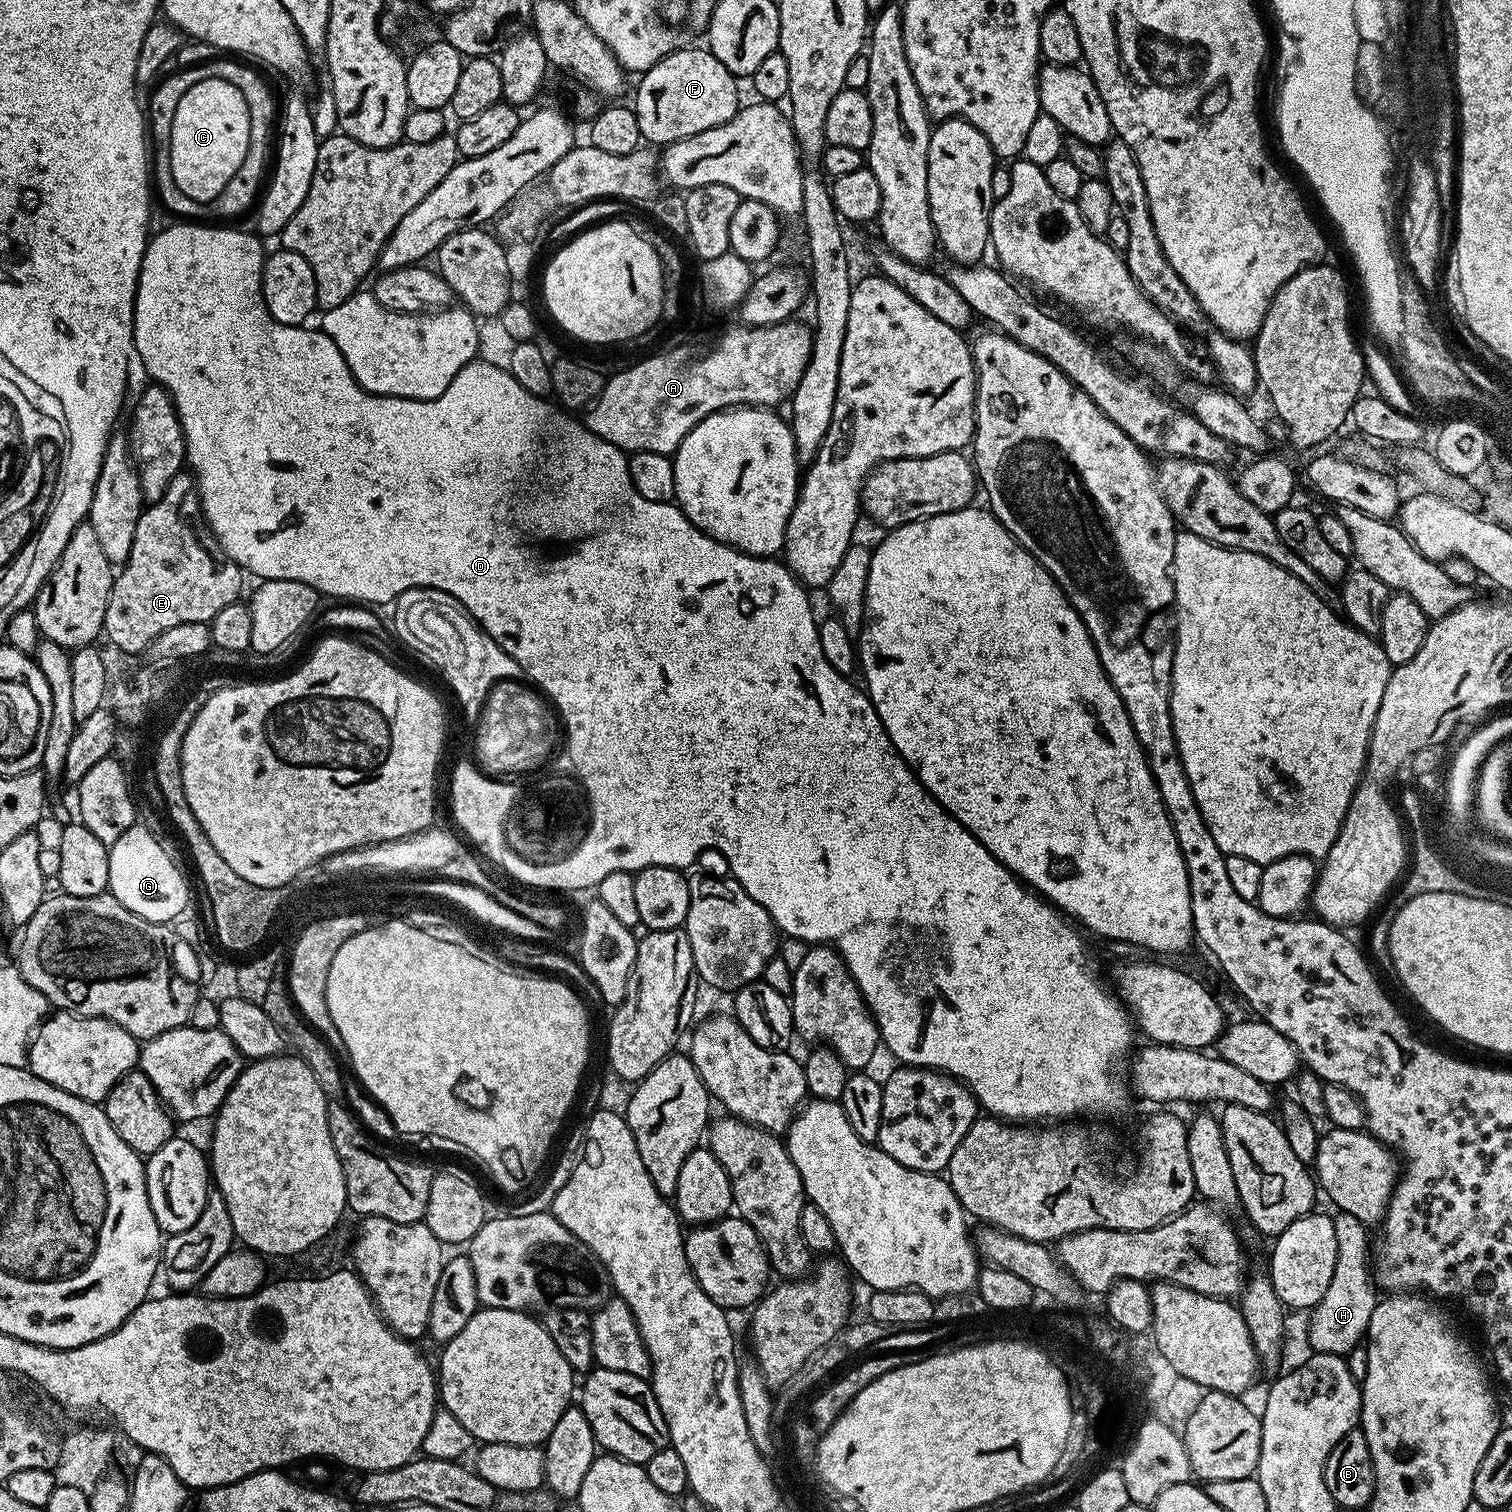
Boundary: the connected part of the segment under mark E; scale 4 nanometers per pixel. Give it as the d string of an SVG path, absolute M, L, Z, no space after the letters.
M181 470L170 482L166 494L158 502L148 504L138 526L134 530L134 546L130 558L119 569L112 581L112 593L106 606L103 635L107 641L127 654L147 653L152 643L163 631L182 623L208 624L226 606L241 599L245 573L224 552L220 541L212 535L211 528L205 523L204 507L200 504L198 481L191 471Z

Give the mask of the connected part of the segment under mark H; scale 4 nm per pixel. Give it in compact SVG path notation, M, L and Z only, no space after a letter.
M1337 1211L1334 1216L1334 1230L1338 1234L1338 1262L1334 1262L1334 1278L1330 1278L1330 1287L1322 1302L1311 1309L1307 1317L1307 1332L1313 1352L1347 1357L1355 1348L1361 1347L1368 1335L1370 1314L1374 1314L1378 1292L1370 1271L1369 1229L1358 1218L1354 1218L1354 1214Z

